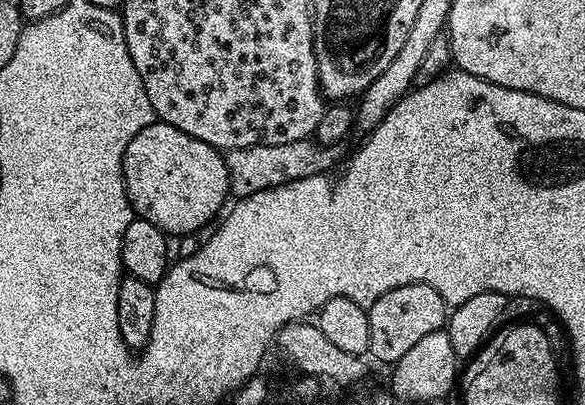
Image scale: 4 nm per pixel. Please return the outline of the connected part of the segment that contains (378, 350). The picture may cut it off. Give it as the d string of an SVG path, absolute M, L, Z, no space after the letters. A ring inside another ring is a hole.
M405 284L401 288L393 288L385 292L367 310L369 320L369 354L379 362L393 364L422 340L429 336L429 332L437 332L444 329L449 307L429 284Z

